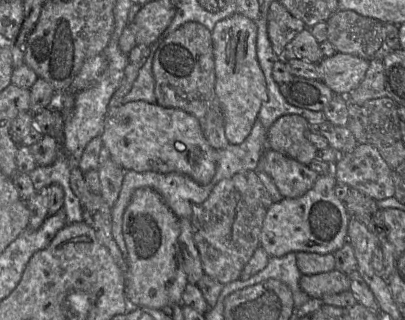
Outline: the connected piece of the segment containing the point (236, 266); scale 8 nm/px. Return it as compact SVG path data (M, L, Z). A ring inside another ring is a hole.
M242 171L219 181L208 198L198 204L190 217L193 239L203 272L222 285L241 277L241 272L260 246L265 215L273 203L255 171Z

